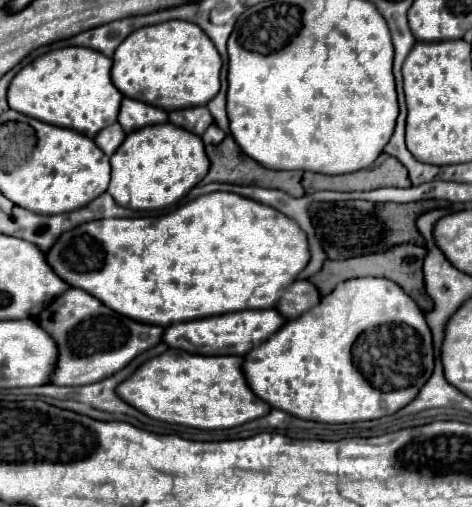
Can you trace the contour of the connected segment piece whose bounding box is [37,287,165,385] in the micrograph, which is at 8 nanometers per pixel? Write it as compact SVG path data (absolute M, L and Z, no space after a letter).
M73 287L41 311L37 321L53 335L53 339L57 339L61 351L57 373L53 375L55 385L85 385L107 379L129 365L137 355L159 345L165 331L163 327L123 317L103 305L97 297Z

